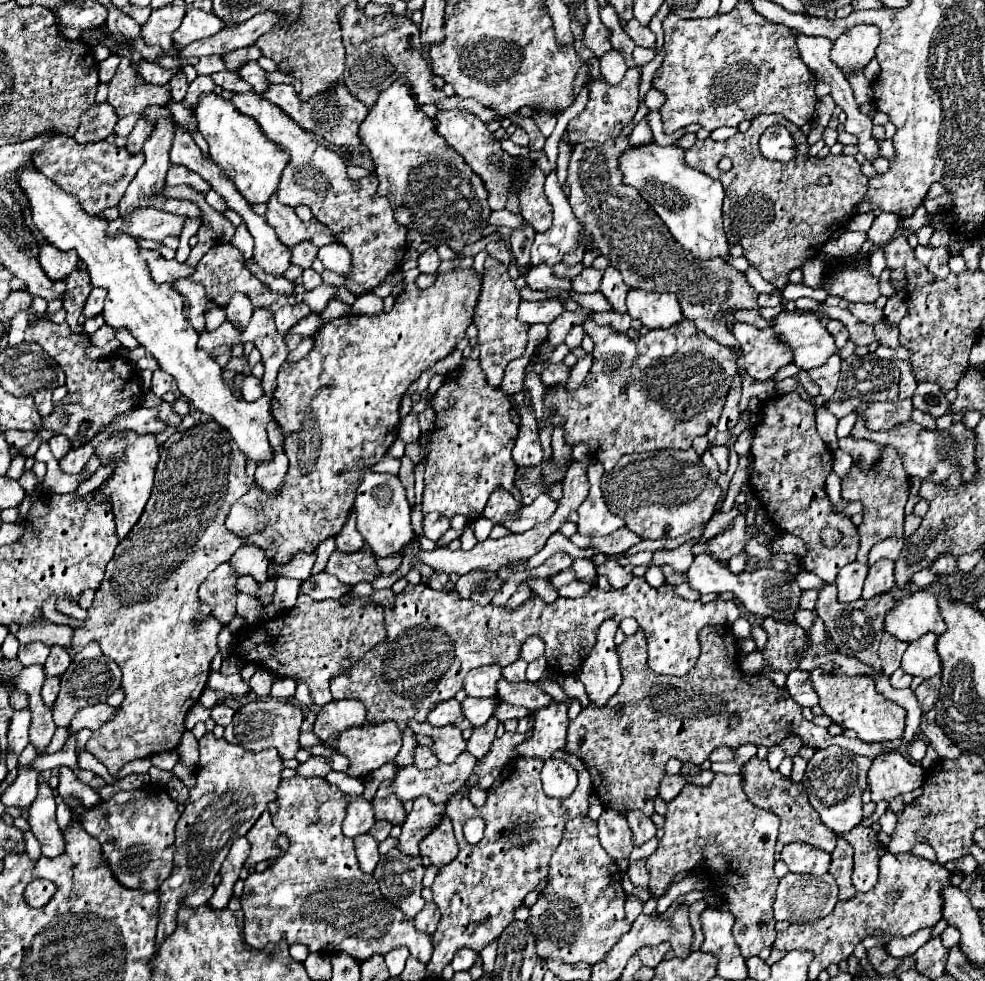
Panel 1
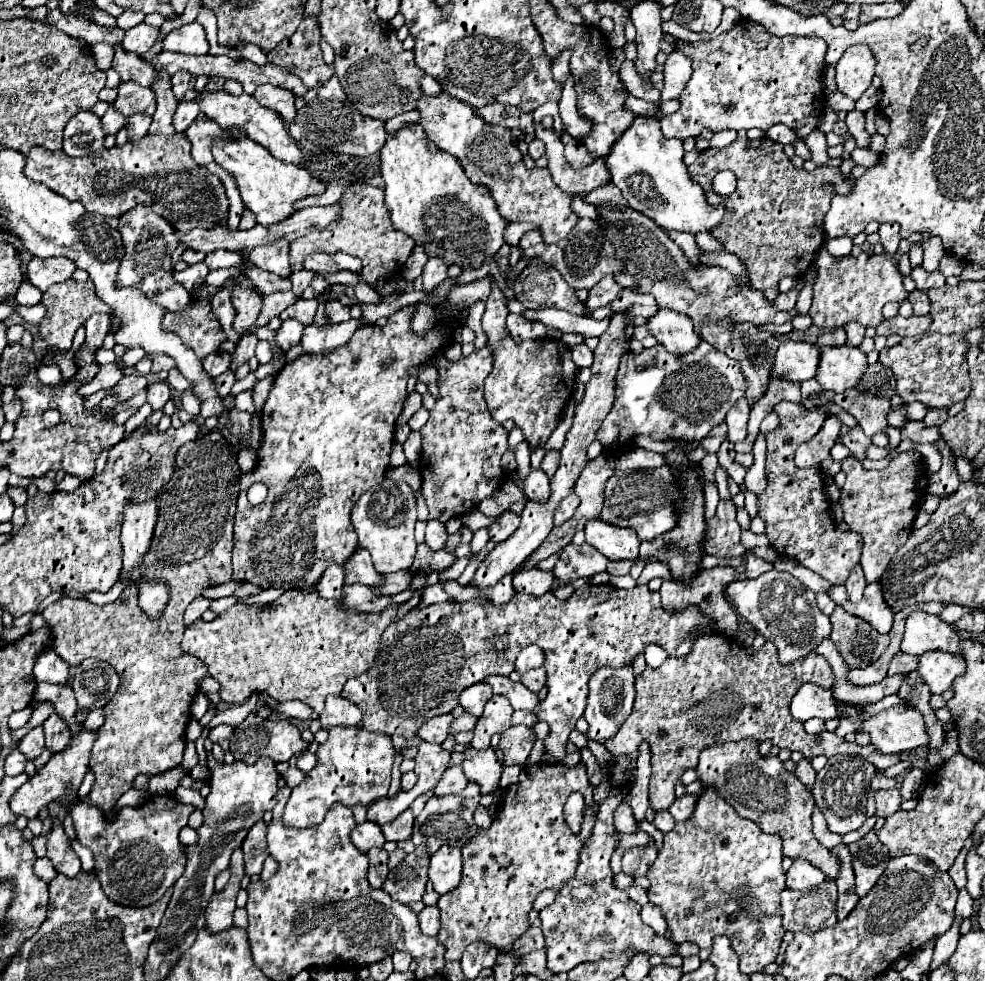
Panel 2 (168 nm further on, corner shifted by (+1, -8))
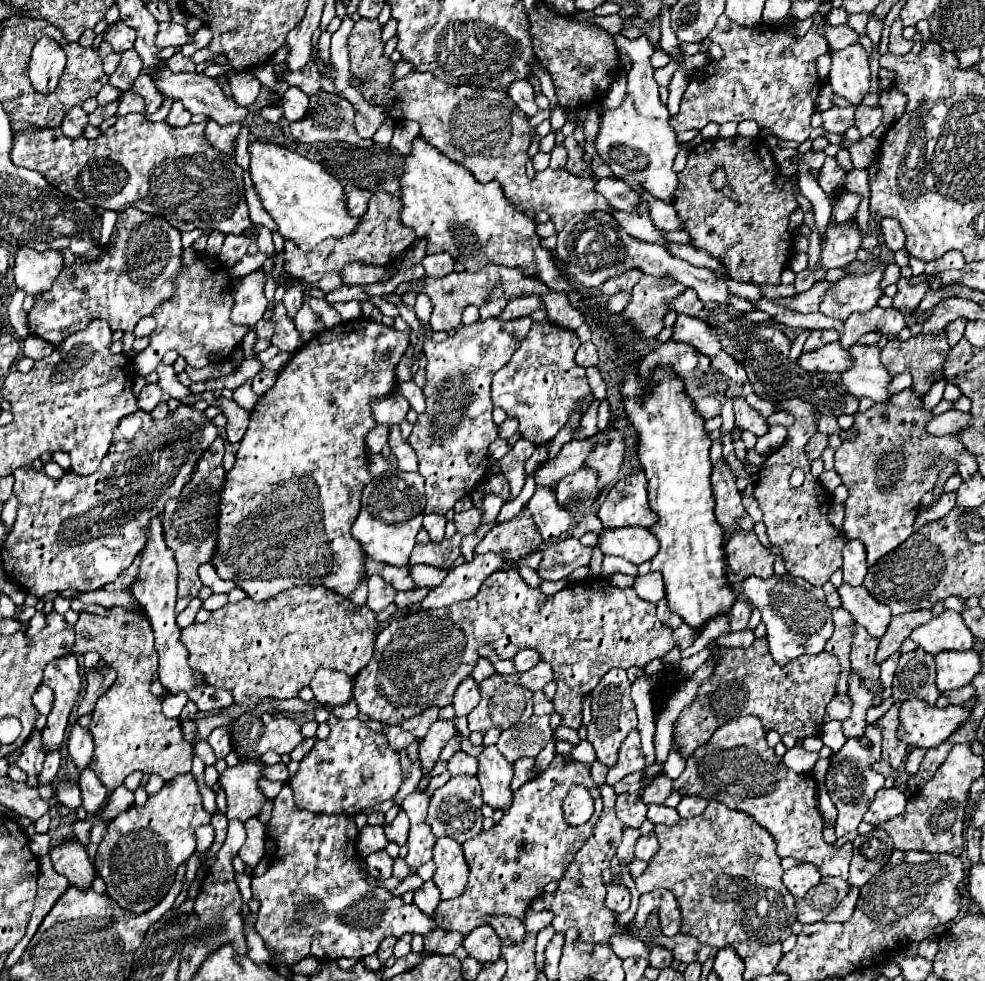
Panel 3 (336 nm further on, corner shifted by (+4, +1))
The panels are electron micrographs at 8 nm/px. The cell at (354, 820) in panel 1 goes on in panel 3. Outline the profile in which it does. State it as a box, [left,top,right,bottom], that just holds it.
[357,825,389,857]

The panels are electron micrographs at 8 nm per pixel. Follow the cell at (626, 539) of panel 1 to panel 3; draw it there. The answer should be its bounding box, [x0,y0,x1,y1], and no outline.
[537,537,593,581]

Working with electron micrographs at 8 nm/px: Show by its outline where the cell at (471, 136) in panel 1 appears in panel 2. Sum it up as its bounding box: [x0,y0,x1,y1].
[416,92,578,244]

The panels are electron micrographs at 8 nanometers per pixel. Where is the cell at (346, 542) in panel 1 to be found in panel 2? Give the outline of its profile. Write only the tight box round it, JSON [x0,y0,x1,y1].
[344,548,384,586]

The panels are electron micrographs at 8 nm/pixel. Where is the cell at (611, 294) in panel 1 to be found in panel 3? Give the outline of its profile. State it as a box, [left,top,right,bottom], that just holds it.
[669,289,859,415]

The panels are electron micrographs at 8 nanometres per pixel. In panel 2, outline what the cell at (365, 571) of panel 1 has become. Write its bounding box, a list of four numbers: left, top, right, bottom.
[378,570,414,596]

